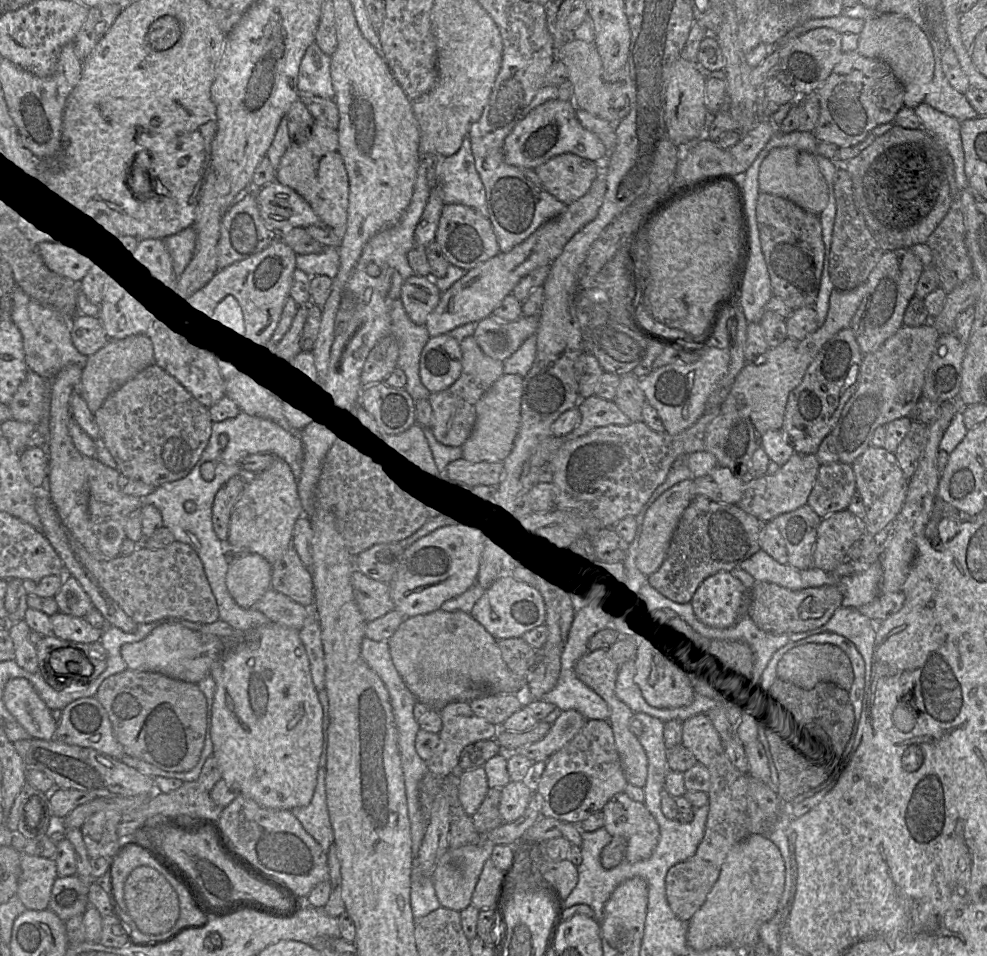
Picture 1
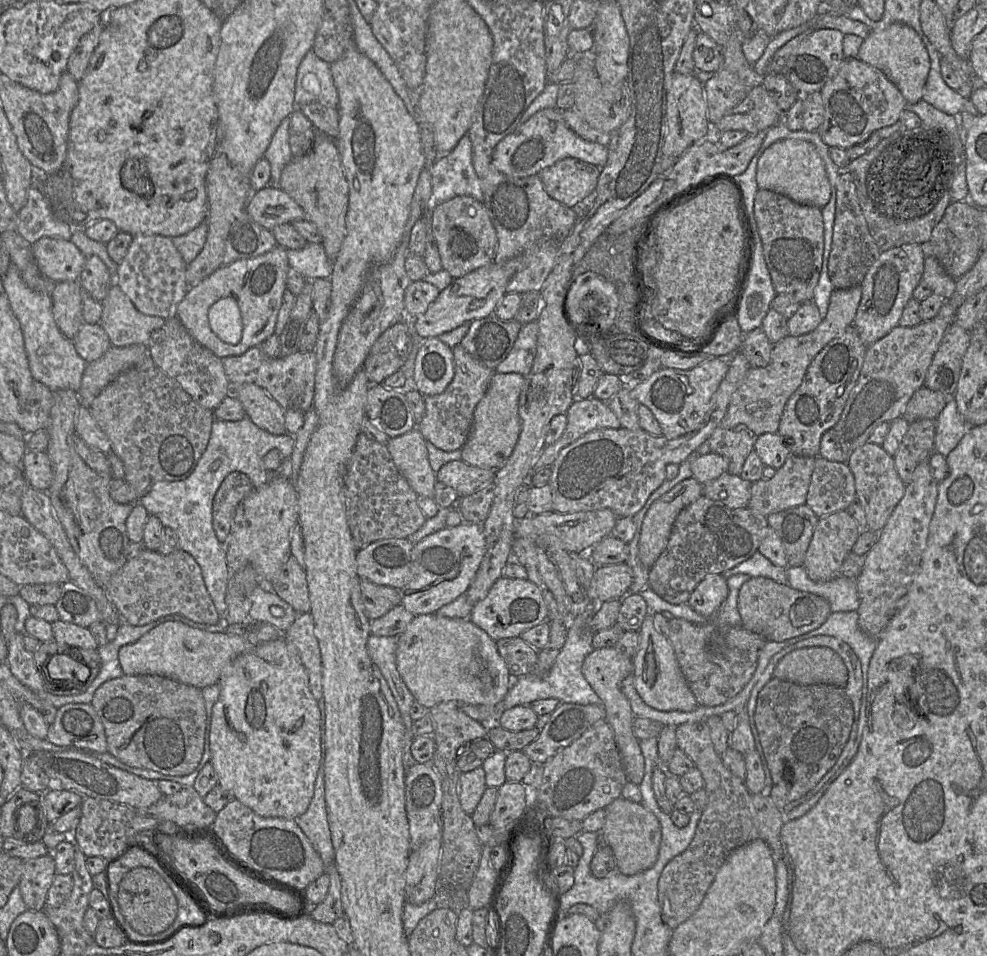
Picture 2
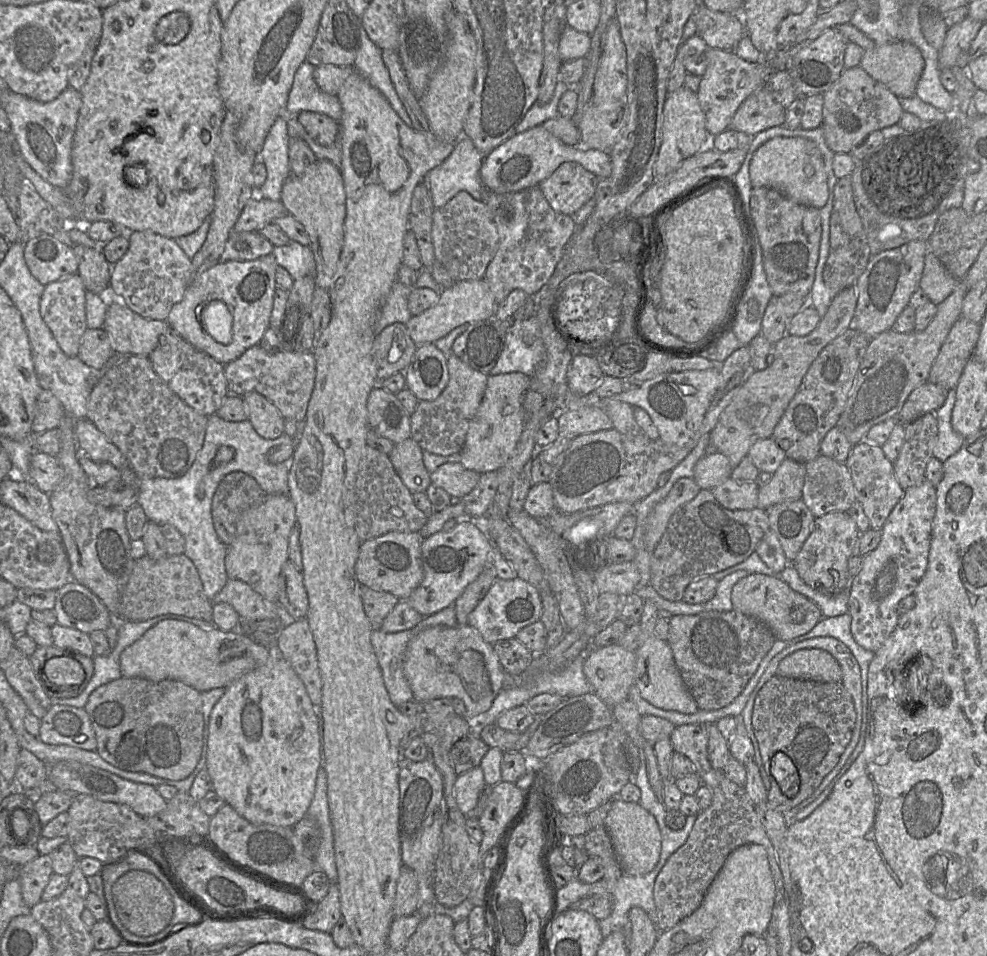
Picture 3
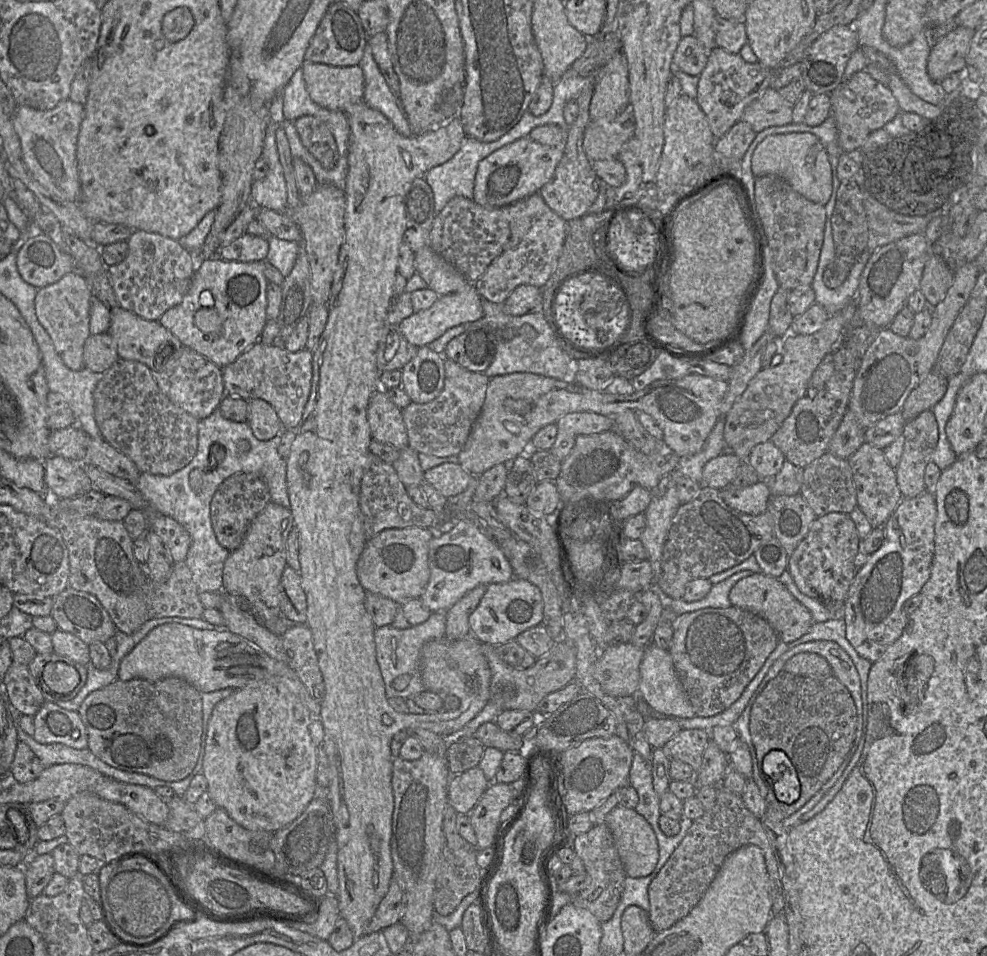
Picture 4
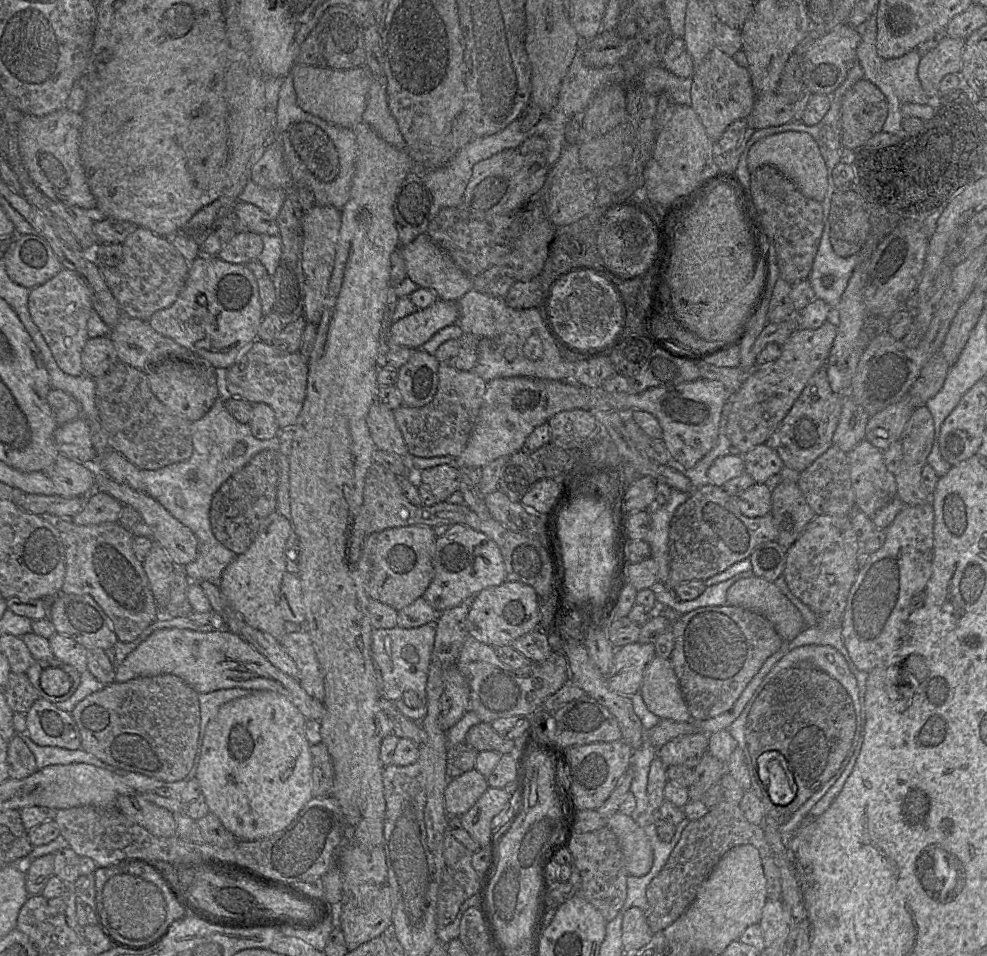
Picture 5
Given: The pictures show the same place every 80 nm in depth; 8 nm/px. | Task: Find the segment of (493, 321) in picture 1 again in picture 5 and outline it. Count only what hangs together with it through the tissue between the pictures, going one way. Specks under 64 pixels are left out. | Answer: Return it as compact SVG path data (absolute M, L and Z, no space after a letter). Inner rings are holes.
M464 334L458 339L444 342L434 353L439 363L460 371L471 371L478 359L478 345L480 337Z

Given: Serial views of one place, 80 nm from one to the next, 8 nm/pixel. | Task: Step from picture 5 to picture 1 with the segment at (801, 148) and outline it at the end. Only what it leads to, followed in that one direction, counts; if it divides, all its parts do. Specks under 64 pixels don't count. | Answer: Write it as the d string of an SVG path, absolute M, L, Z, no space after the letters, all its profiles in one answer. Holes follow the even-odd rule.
M794 147L775 148L765 157L759 170L759 190L790 200L802 209L820 215L828 202L828 186L814 157Z

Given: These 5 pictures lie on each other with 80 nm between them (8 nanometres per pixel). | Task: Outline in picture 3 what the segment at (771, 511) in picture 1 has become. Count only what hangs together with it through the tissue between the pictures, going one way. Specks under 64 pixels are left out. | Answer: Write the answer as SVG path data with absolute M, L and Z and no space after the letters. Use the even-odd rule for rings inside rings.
M786 458L772 479L759 487L757 508L767 510L783 502L802 499L806 464Z

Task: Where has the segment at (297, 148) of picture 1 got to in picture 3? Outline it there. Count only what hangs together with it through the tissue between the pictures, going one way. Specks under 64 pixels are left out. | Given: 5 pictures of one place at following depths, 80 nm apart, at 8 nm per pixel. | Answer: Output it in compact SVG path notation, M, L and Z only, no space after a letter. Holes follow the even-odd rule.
M317 160L301 176L290 174L283 184L280 201L309 236L309 248L316 265L316 287L329 290L344 241L346 203L340 169L328 160Z

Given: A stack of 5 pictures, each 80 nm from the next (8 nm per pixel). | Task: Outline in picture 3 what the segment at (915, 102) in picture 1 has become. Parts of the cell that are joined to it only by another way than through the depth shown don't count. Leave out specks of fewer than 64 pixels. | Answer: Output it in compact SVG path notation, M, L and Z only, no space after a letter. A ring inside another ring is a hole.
M894 41L864 51L860 66L898 98L903 98L915 95L925 61L914 44Z

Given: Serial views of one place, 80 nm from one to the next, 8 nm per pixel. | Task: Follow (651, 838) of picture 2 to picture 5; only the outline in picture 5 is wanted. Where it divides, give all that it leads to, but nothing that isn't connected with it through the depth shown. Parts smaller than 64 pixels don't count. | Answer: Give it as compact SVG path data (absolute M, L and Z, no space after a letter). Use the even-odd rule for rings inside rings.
M618 811L607 819L607 827L617 837L628 874L647 874L653 865L653 850L644 830L630 815Z

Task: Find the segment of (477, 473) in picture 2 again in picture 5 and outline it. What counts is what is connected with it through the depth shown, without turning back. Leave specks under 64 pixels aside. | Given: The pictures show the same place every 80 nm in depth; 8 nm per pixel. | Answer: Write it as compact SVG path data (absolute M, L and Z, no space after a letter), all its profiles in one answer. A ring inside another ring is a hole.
M441 464L422 470L419 474L422 485L435 496L438 502L459 490L459 469L455 465Z

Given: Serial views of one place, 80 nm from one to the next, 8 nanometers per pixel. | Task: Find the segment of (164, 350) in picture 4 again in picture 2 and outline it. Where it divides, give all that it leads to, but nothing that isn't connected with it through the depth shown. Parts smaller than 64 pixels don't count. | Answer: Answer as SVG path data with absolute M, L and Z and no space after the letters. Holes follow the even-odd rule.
M115 282L101 305L100 325L114 347L137 344L148 347L152 332L164 324L164 319L138 311Z

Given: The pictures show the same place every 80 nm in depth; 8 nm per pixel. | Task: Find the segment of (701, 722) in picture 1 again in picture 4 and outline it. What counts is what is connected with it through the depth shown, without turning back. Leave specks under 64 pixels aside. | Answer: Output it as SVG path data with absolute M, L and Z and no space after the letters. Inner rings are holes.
M681 729L662 747L662 750L669 759L689 764L696 773L701 767L709 739L710 731L705 729ZM720 784L714 806L693 821L684 839L649 884L648 918L654 931L658 933L666 930L685 917L700 901L726 857L748 844L756 845L763 851L769 877L772 914L780 914L784 910L783 885L762 821L746 807L742 795Z

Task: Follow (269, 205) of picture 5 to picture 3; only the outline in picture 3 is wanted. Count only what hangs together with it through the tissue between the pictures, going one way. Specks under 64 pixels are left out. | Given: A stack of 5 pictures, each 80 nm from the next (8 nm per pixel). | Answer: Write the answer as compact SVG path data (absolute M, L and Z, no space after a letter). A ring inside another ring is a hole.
M278 118L271 126L263 147L258 154L267 171L267 177L257 190L257 197L272 201L281 200L281 191L287 177L291 174L289 164L289 136L287 119Z

